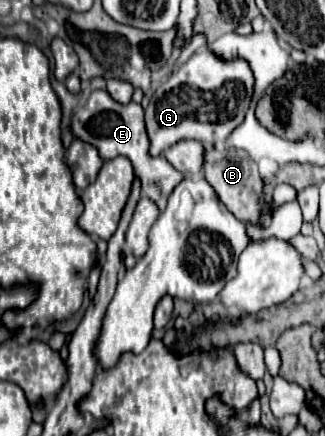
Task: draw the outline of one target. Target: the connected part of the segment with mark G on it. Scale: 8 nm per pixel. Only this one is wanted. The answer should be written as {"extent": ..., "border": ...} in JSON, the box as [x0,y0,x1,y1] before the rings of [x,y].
{"extent":[146,47,254,157],"border":[[[206,47],[198,49],[178,71],[174,71],[158,87],[154,99],[150,101],[146,109],[146,131],[150,137],[150,155],[158,157],[166,147],[182,139],[198,139],[198,141],[210,141],[210,143],[218,139],[226,139],[242,123],[252,99],[252,87],[254,87],[254,77],[246,61],[234,59],[224,63],[218,57],[214,57]]]}

